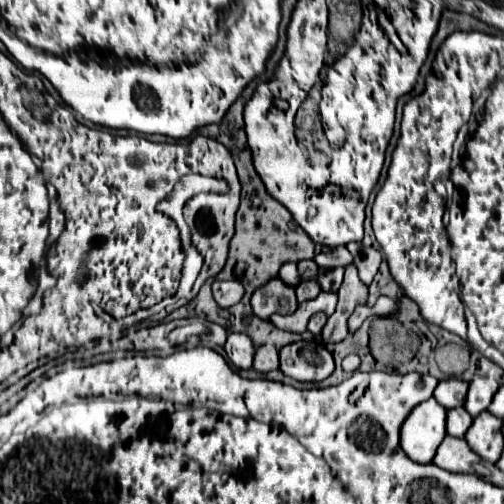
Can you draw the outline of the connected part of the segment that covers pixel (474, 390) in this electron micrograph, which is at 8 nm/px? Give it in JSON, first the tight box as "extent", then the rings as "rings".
{"extent":[465,377,499,417],"rings":[[[477,377],[469,383],[469,391],[465,397],[465,409],[471,417],[477,417],[481,411],[485,411],[497,391],[499,383],[489,377]]]}

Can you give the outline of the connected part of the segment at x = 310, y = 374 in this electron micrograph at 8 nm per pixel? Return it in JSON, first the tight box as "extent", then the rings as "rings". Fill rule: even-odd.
{"extent":[279,341,335,383],"rings":[[[293,341],[279,349],[279,367],[287,377],[319,383],[331,375],[335,363],[323,345],[315,341]]]}

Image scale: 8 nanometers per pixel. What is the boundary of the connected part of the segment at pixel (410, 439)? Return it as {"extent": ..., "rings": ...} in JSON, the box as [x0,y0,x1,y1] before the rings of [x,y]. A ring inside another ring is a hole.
{"extent":[401,399,445,463],"rings":[[[435,399],[419,403],[401,427],[401,449],[417,463],[431,463],[445,437],[445,407]]]}

